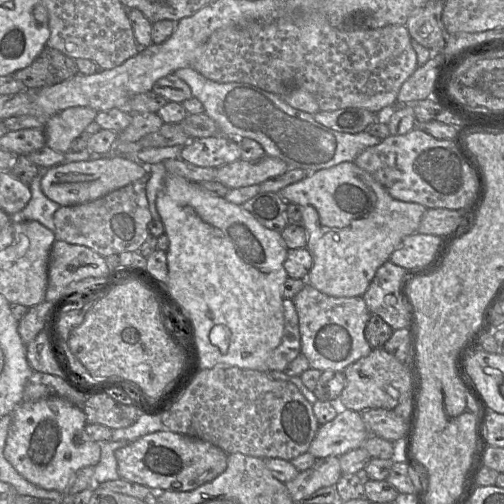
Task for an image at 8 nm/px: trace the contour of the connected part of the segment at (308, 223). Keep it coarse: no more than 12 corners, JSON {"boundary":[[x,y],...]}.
{"boundary":[[354,162],[277,194],[323,294],[363,297],[427,210]]}

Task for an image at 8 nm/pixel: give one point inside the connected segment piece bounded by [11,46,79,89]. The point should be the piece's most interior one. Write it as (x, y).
(51, 66)

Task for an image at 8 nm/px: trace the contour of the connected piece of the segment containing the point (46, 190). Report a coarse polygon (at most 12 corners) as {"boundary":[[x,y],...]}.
{"boundary":[[109,153],[49,168],[43,194],[60,206],[106,196],[146,175]]}

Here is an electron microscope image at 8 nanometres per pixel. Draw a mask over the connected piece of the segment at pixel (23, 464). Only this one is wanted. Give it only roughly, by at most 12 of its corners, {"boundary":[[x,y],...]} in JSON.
{"boundary":[[22,401],[4,457],[32,484],[66,493],[96,466],[83,409]]}

